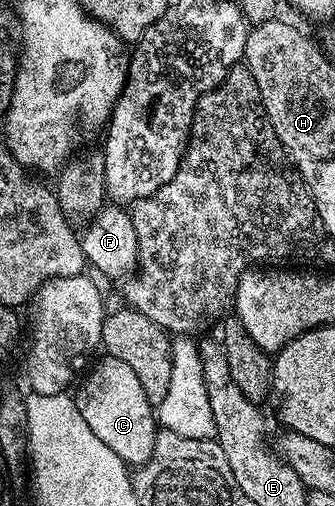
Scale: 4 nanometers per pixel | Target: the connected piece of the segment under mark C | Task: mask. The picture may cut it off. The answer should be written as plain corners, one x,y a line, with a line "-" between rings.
103,355
95,365
87,371
83,377
84,383
81,384
78,392
74,394
78,412
85,419
90,430
106,446
114,450
114,454
118,454
125,464
137,468
145,464
154,450
154,442
156,441
156,433
158,431
158,420
154,411
154,406
146,398
146,392
142,389
142,384
138,380
138,376
129,365
121,359
114,358
110,355

